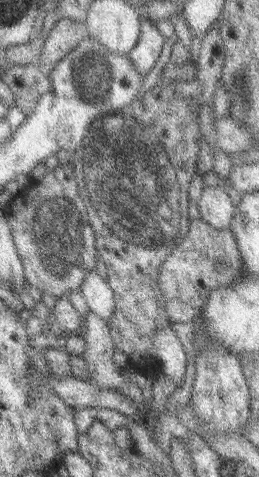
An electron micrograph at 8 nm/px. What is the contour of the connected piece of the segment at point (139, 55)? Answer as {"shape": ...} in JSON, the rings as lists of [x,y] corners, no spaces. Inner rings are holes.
{"shape":[[[143,17],[141,31],[136,46],[129,52],[128,58],[141,75],[147,75],[154,68],[165,37],[156,28],[156,24]]]}

